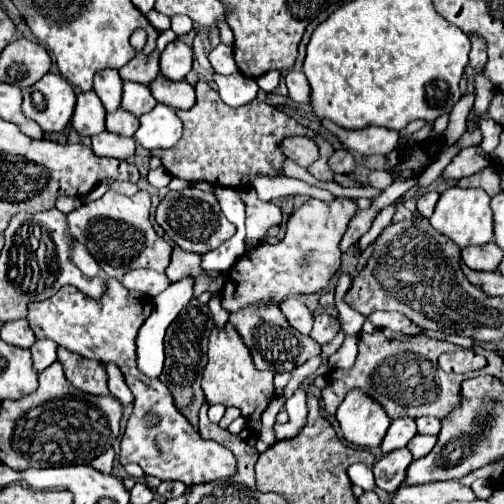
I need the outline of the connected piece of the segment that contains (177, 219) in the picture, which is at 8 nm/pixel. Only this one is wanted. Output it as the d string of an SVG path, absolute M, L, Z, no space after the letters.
M188 186L182 192L168 192L164 200L160 200L156 208L156 222L162 226L162 230L174 240L176 246L180 246L186 252L194 252L204 256L206 252L218 248L222 242L234 236L236 226L226 220L226 216L220 210L220 204L214 194L202 192L196 186Z

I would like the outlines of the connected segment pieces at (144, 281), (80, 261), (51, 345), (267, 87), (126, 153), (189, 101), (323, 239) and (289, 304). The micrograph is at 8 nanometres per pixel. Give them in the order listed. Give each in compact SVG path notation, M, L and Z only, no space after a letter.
M130 270L130 274L122 278L122 286L126 286L126 290L138 290L148 296L158 296L170 286L170 280L166 278L166 274L154 270Z
M76 242L74 250L72 250L72 262L74 262L86 276L98 276L100 266L98 266L96 260L88 254L86 246L82 246L80 242Z
M38 340L30 348L32 360L34 360L34 368L38 372L42 372L44 368L48 368L52 362L56 362L56 348L58 348L58 344L54 340Z
M268 72L268 74L260 76L256 82L258 82L258 86L264 92L274 92L276 86L278 86L278 82L280 82L280 72Z
M104 130L102 134L90 136L90 140L92 140L92 150L96 156L128 160L134 154L134 140L126 136L118 136Z
M162 74L148 86L152 96L160 102L160 104L166 104L174 110L178 108L192 108L194 102L196 102L196 92L194 92L194 86L188 84L186 80L182 82L170 82L168 78L164 78Z
M310 198L304 202L290 214L284 240L278 244L264 242L258 248L252 248L228 272L222 288L222 306L236 312L244 306L268 302L270 296L274 296L274 300L280 304L290 294L322 292L340 268L342 254L338 242L356 212L358 206L352 198L334 198L332 202Z
M286 298L280 304L280 310L286 316L286 320L290 322L290 326L294 326L302 334L310 334L310 330L312 330L312 312L306 308L304 302L300 302L298 298Z

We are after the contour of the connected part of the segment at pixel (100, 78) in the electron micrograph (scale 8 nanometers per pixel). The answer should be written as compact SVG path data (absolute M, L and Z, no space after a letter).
M100 70L94 76L94 92L102 100L106 112L114 112L120 108L122 96L122 80L116 70Z

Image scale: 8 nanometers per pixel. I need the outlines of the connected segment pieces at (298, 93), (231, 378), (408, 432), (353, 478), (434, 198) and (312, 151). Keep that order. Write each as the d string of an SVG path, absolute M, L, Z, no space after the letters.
M290 70L284 80L286 80L286 86L288 86L290 98L292 98L296 104L310 104L310 84L306 82L304 72L294 72L294 70Z
M230 322L222 330L212 330L210 342L208 342L208 364L204 368L202 376L202 390L210 404L224 404L224 406L236 406L242 410L242 416L248 422L260 420L260 414L266 410L270 400L274 398L274 372L272 370L258 370L252 362L250 350L246 350L246 344L242 342L242 336Z
M398 418L398 420L392 420L386 436L384 436L384 442L382 442L382 452L392 452L392 450L398 450L398 448L404 448L408 444L408 440L412 440L416 434L416 424L412 418Z
M352 464L348 468L348 478L354 486L360 486L362 490L374 490L374 476L372 470L366 464Z
M434 190L424 192L424 194L418 198L418 212L420 212L422 216L430 218L432 212L434 212L434 206L436 206L436 202L438 202L438 198L440 198L440 194L434 192Z
M290 136L280 142L280 150L286 158L308 168L318 160L318 146L310 136Z

